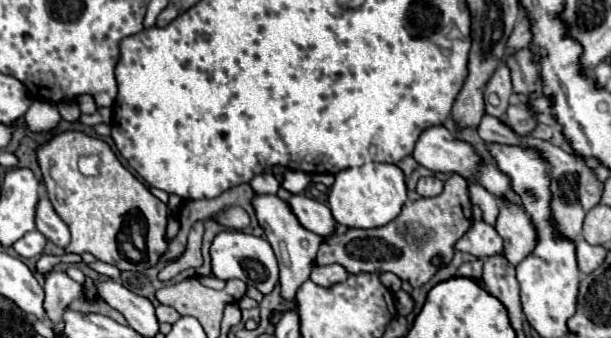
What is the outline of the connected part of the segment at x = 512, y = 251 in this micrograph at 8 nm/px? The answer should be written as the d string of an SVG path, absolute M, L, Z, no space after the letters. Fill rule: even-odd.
M498 199L498 221L496 231L504 239L506 259L512 265L518 265L536 245L536 231L520 205L514 205L510 199Z

